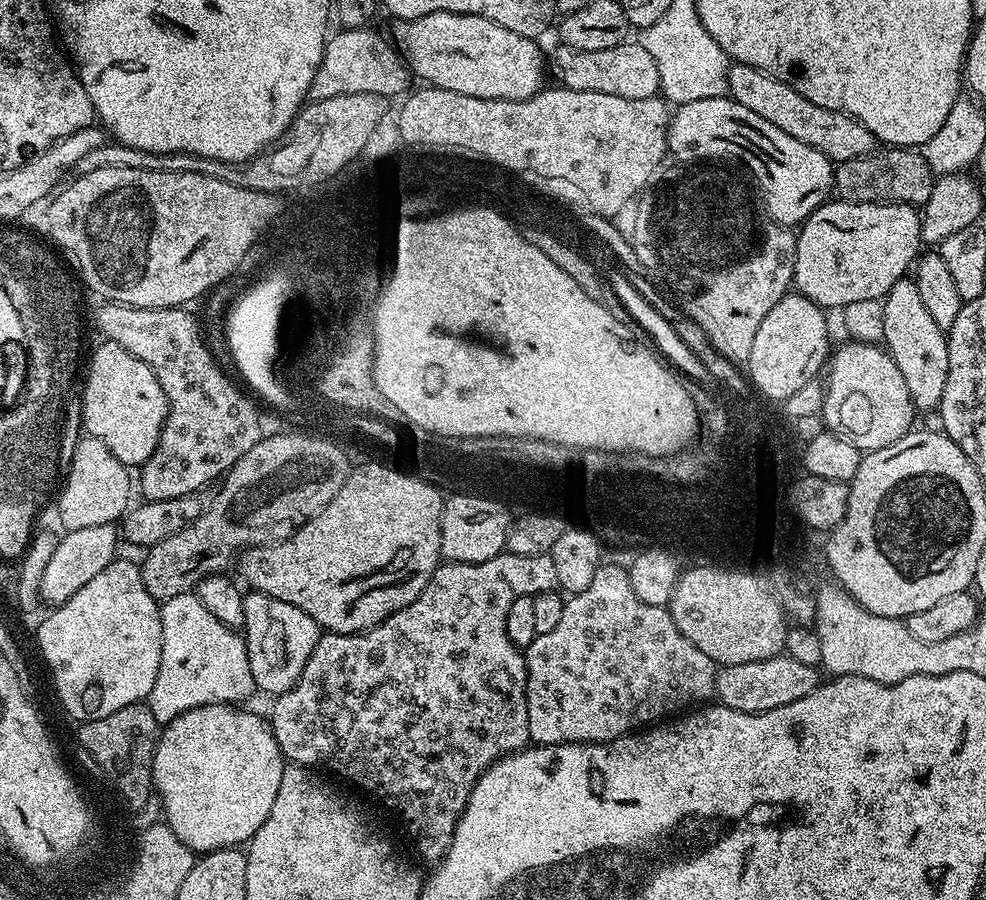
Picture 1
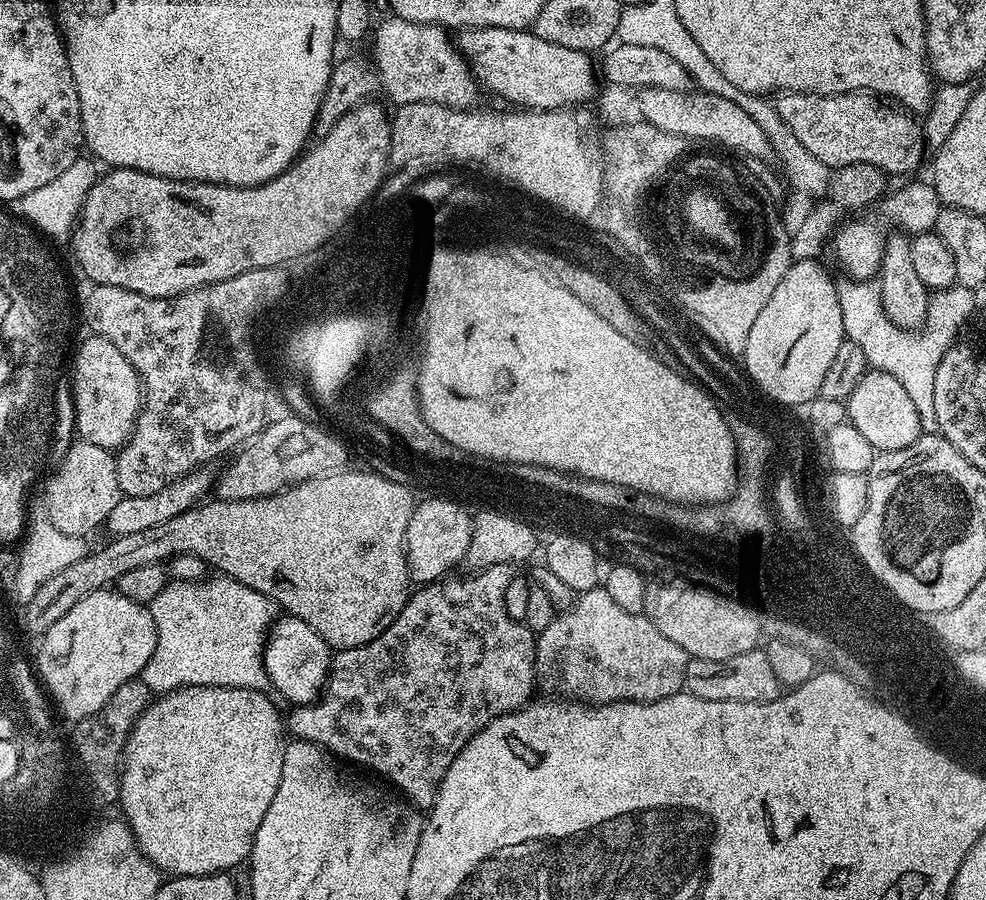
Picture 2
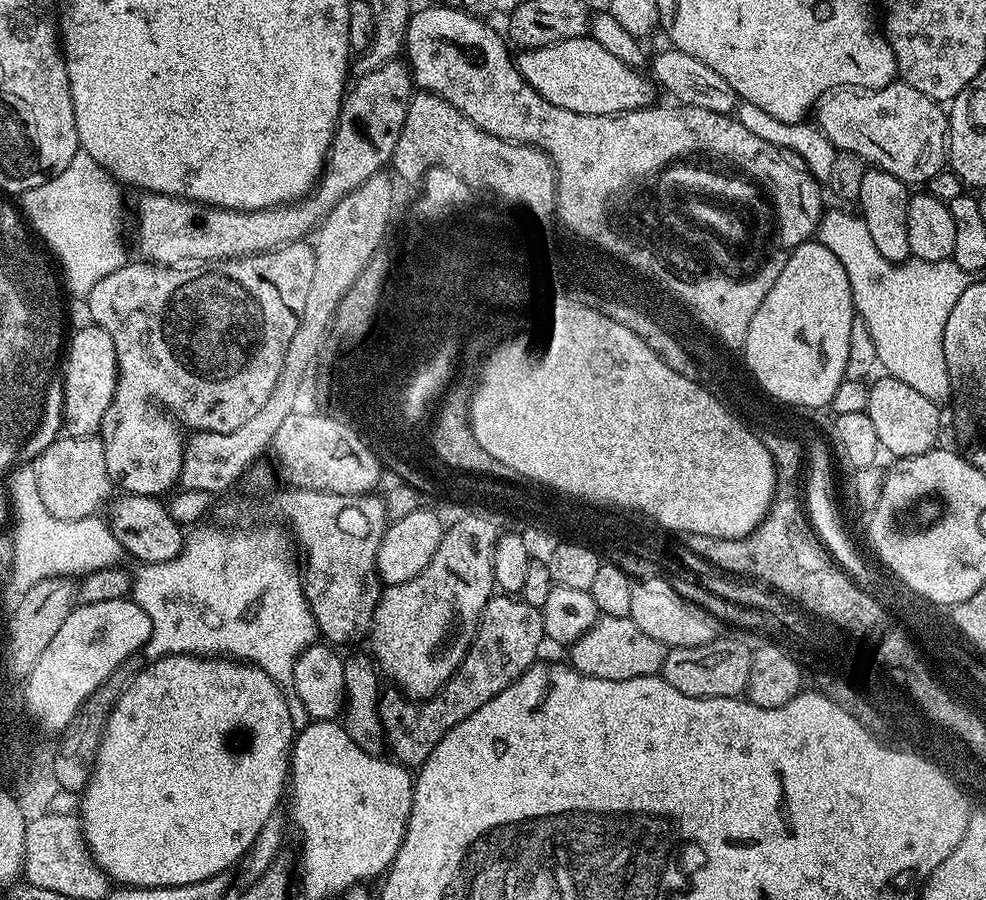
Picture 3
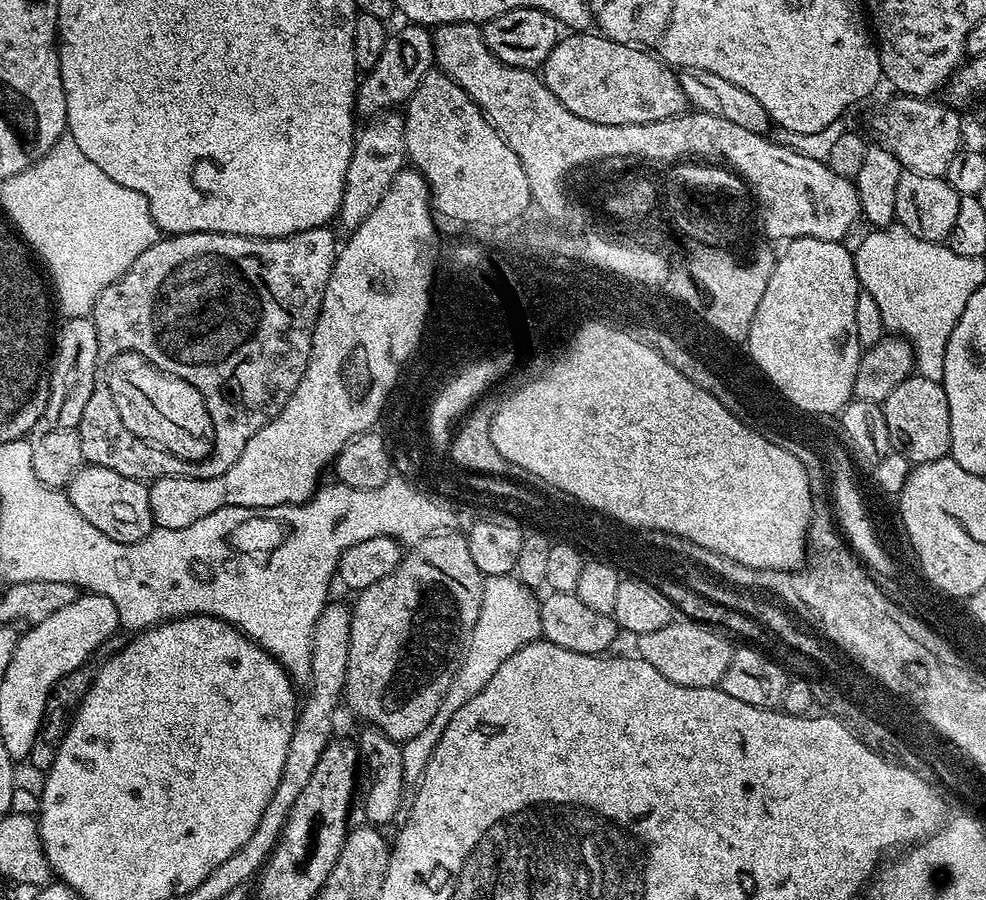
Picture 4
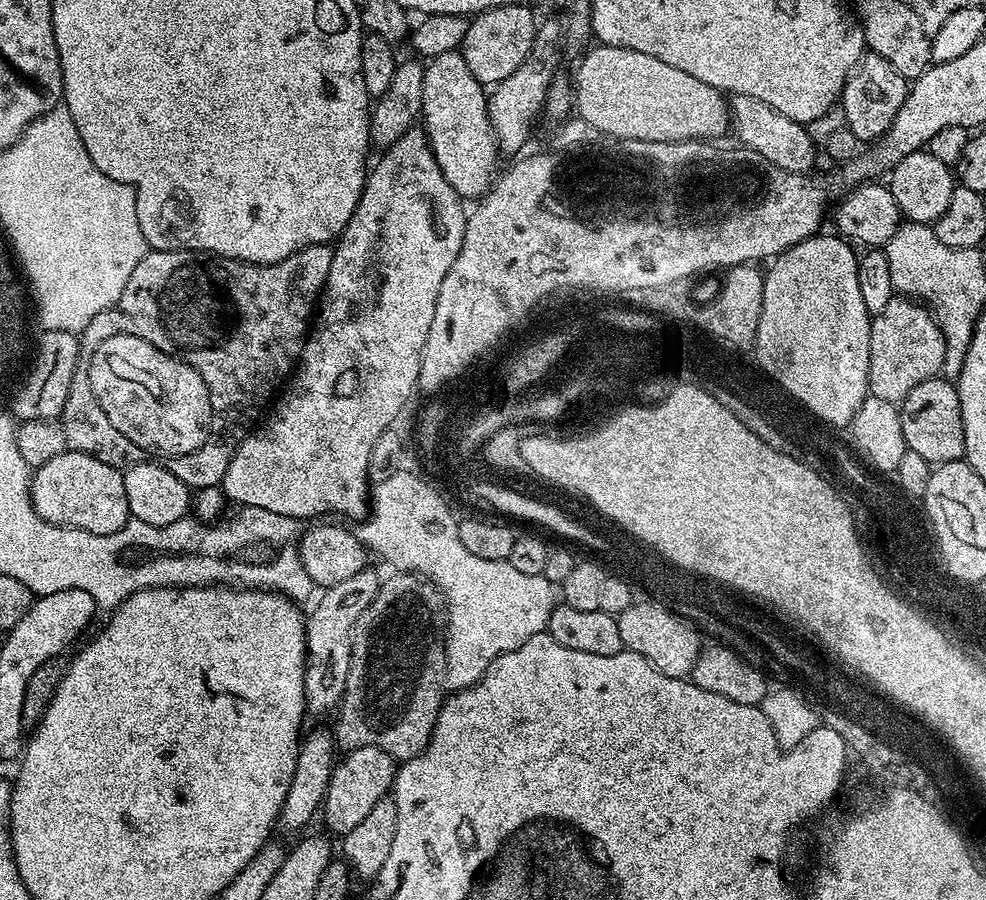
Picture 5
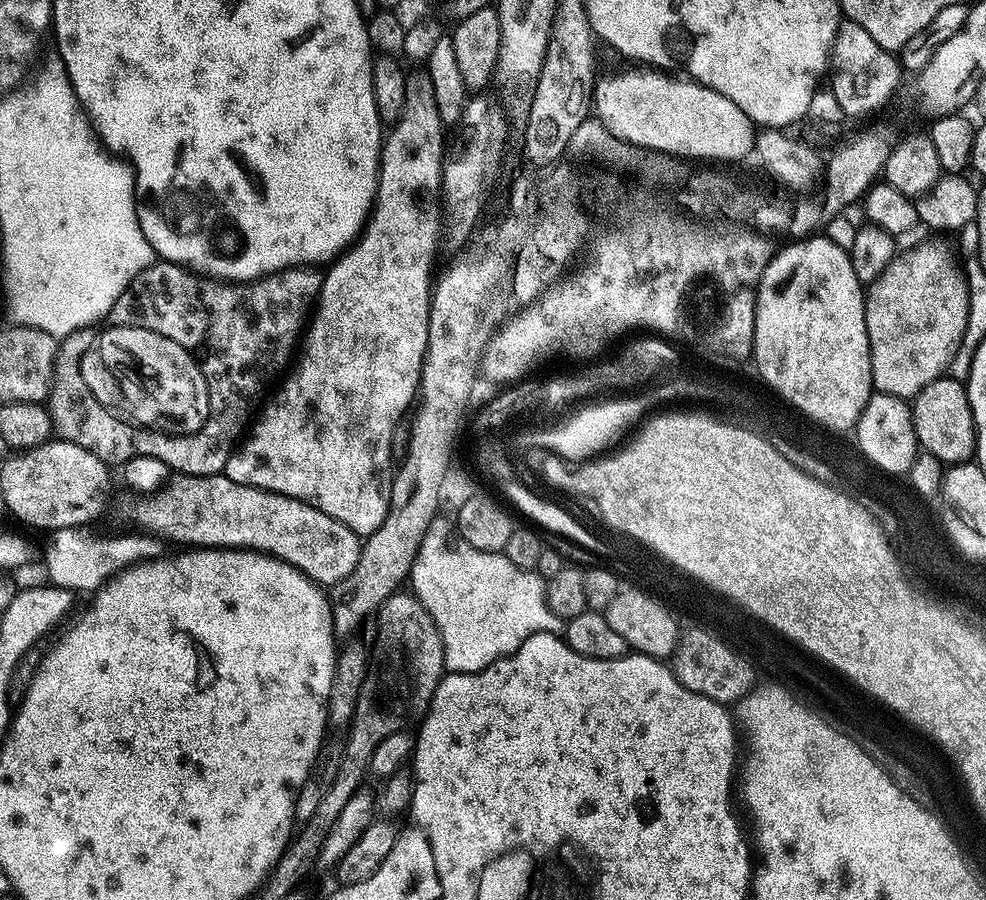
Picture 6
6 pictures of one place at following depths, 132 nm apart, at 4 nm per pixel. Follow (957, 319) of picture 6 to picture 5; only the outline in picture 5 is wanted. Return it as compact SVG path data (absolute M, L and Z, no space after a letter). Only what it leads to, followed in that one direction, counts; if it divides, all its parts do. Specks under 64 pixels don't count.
M894 298L884 310L872 316L868 391L874 398L882 398L886 402L899 405L906 398L906 394L910 394L910 390L918 386L918 382L934 380L941 375L945 358L946 342L940 324L923 303L912 298Z

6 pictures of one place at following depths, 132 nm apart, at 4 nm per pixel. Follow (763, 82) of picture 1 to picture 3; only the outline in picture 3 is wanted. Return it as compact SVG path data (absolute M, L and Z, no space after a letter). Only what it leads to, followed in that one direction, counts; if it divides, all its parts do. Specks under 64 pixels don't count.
M893 82L871 90L837 88L821 99L819 112L818 127L837 150L860 156L865 165L886 170L904 184L924 186L930 178L934 178L934 174L945 171L948 159L948 113L941 101L931 100L922 94L922 90L914 90L914 86Z

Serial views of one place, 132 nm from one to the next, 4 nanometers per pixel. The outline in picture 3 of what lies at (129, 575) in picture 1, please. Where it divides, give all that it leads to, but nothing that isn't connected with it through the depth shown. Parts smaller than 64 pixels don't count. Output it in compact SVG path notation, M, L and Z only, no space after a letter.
M131 598L73 608L58 634L54 634L52 648L47 647L44 652L44 660L40 660L40 668L36 668L32 676L32 684L28 684L28 704L32 704L35 720L40 720L48 732L56 732L56 728L62 726L68 728L90 694L98 691L120 664L137 655L151 633L146 610Z

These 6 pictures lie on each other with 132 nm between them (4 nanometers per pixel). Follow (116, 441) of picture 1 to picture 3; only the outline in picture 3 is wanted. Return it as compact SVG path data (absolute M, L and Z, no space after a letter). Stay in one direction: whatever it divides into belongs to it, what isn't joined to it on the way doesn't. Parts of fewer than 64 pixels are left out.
M85 323L85 328L80 328L76 333L69 335L66 340L66 351L62 356L62 371L64 373L64 426L63 431L70 436L94 436L99 433L100 423L106 414L107 407L114 398L114 390L116 389L116 378L118 369L116 367L116 351L114 350L114 338L110 338L110 334L106 334L106 330L102 330L97 324Z

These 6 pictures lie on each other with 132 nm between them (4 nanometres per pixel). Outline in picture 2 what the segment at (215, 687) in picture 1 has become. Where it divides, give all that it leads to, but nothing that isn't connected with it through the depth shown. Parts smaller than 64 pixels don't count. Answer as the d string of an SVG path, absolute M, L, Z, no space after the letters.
M223 574L213 575L203 582L176 580L168 583L150 605L156 627L156 645L150 662L141 670L138 679L146 682L154 694L173 692L194 686L245 688L271 693L270 678L264 665L264 642L269 628L278 616L278 605L266 594L255 592L250 586Z

